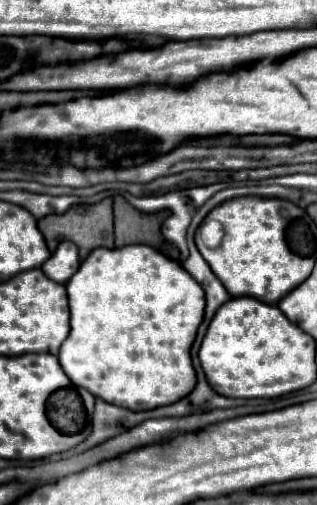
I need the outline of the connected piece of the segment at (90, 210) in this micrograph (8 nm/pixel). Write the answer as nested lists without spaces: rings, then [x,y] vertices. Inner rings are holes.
[[[107,197],[95,205],[77,205],[63,215],[47,215],[39,219],[39,231],[43,233],[49,251],[57,249],[63,239],[73,241],[79,247],[81,257],[85,259],[95,247],[113,247],[113,199]]]

